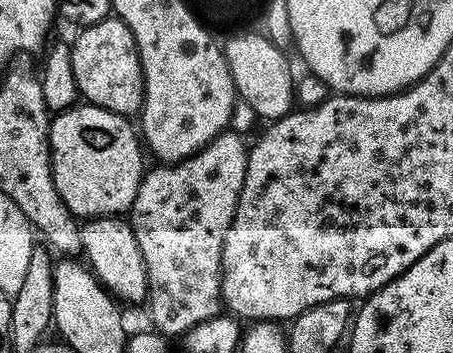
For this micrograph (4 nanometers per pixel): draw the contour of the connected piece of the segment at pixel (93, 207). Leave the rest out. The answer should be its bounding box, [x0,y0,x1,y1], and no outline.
[50,103,144,219]

